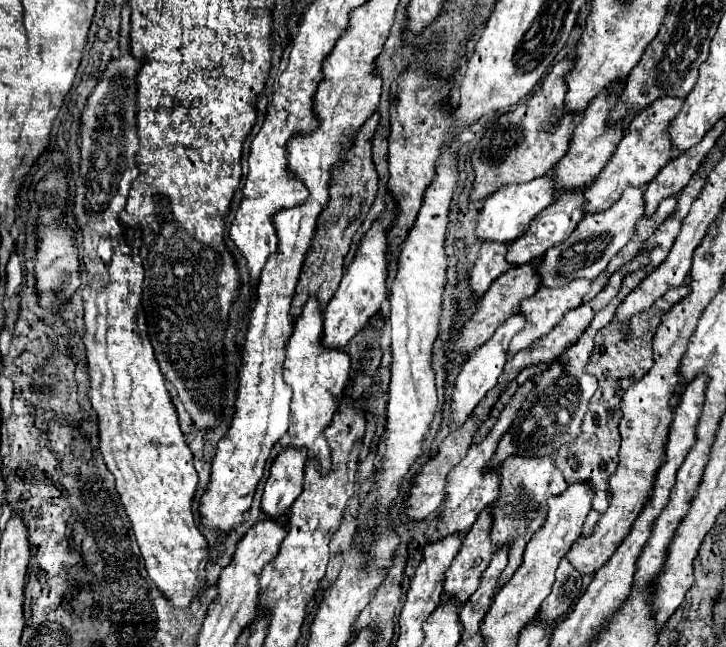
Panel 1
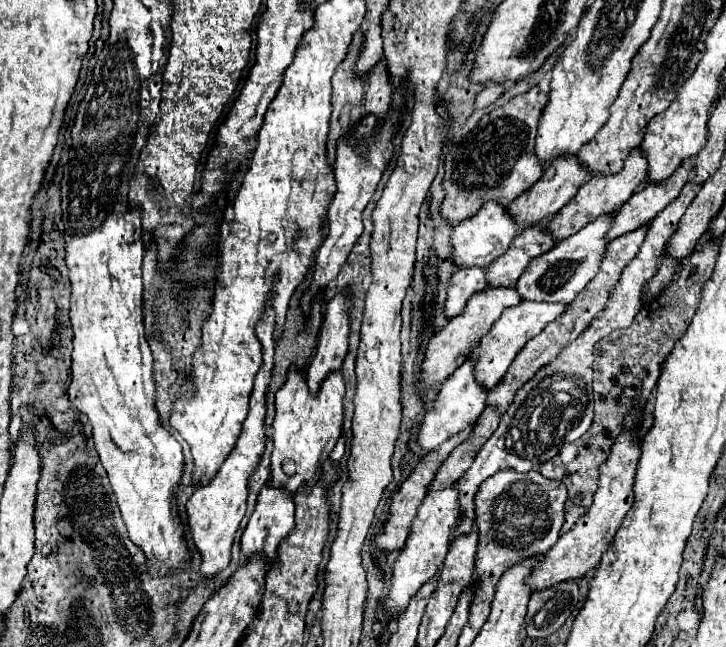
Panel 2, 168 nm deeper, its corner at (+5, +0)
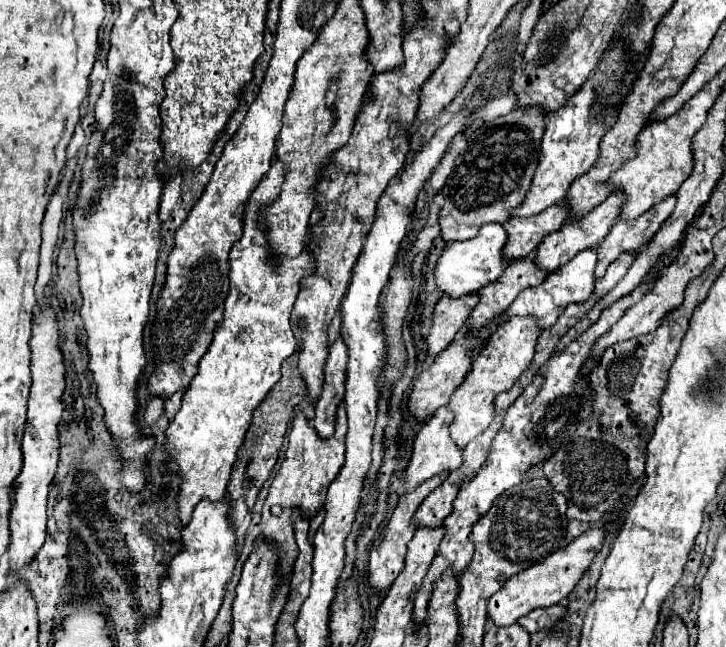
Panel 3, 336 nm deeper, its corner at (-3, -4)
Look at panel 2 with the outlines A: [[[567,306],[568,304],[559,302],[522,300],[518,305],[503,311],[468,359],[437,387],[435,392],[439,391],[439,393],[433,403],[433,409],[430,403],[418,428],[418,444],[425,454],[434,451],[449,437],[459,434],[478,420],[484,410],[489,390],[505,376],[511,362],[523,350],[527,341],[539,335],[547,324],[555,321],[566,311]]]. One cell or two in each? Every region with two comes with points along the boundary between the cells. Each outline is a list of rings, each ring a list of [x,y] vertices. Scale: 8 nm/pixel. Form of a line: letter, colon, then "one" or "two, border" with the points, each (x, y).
A: two, border (470, 355), (475, 361), (475, 379), (488, 390)

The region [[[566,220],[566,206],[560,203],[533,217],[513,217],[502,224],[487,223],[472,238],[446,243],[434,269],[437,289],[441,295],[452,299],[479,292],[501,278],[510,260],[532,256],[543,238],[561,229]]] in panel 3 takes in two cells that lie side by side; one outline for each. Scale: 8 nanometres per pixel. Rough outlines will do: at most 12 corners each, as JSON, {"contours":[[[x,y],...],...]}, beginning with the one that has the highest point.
{"contours":[[[563,203],[502,227],[508,261],[532,256],[567,220]],[[500,223],[446,243],[435,285],[446,298],[477,293],[508,260]]]}

